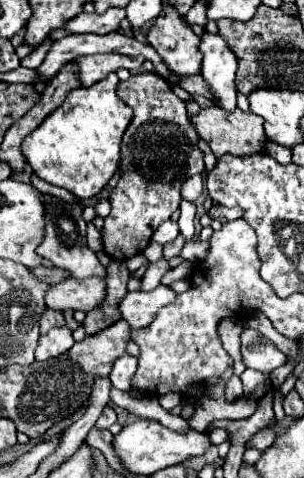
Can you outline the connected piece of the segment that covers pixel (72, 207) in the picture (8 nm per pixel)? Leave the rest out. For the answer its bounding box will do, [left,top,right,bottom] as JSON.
[37,195,105,279]

